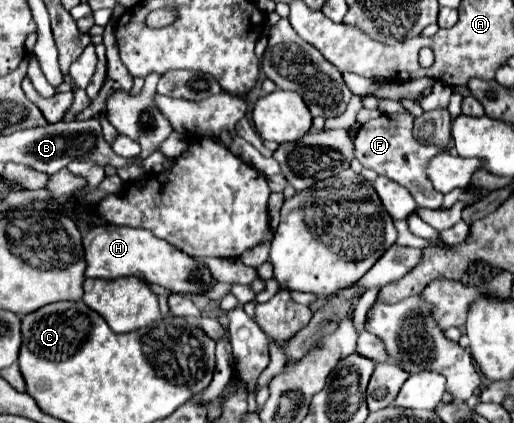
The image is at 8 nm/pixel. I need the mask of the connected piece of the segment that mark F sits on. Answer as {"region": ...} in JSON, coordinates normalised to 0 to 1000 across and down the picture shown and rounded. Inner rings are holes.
{"region":[[[751,270],[732,284],[716,284],[696,307],[696,322],[689,331],[689,345],[693,345],[689,359],[708,397],[720,397],[739,416],[751,416],[774,430],[778,440],[794,444],[794,454],[802,459],[802,468],[817,492],[848,496],[860,487],[864,459],[844,449],[840,430],[829,416],[829,388],[837,369],[848,369],[860,355],[840,345],[821,345],[817,336],[809,336],[802,322],[802,288],[805,288],[802,270]]]}

